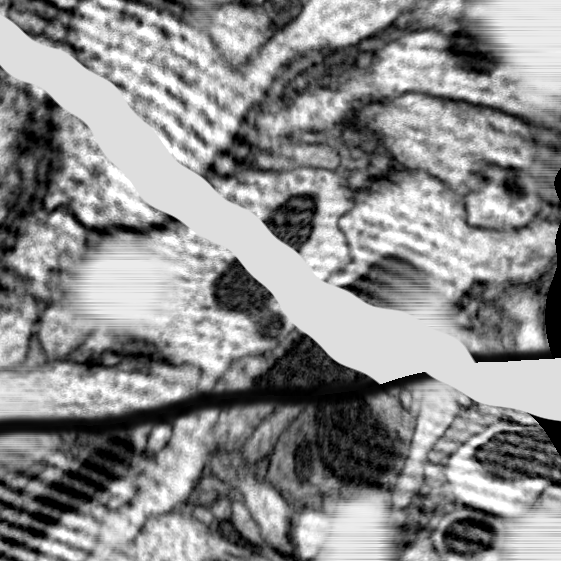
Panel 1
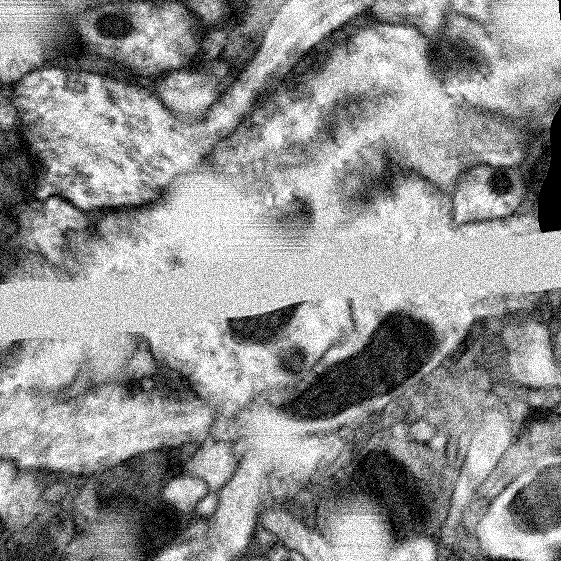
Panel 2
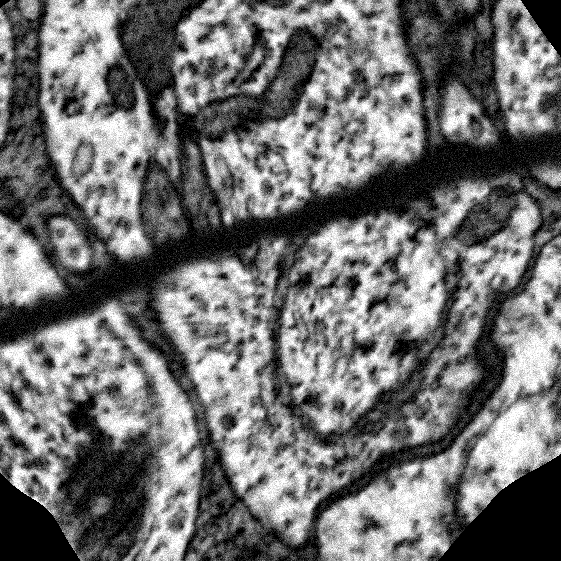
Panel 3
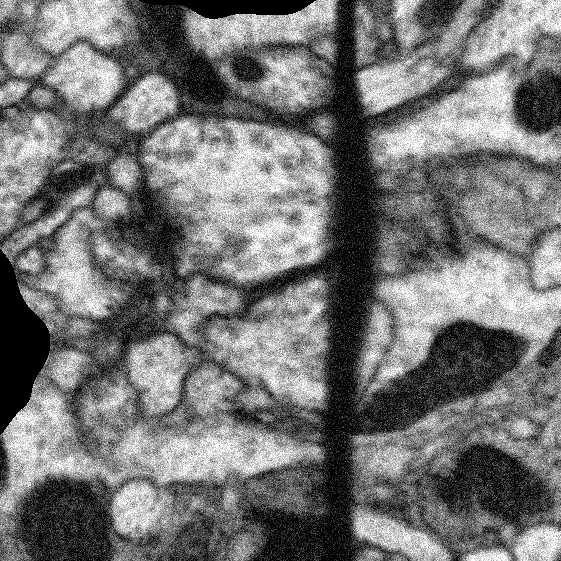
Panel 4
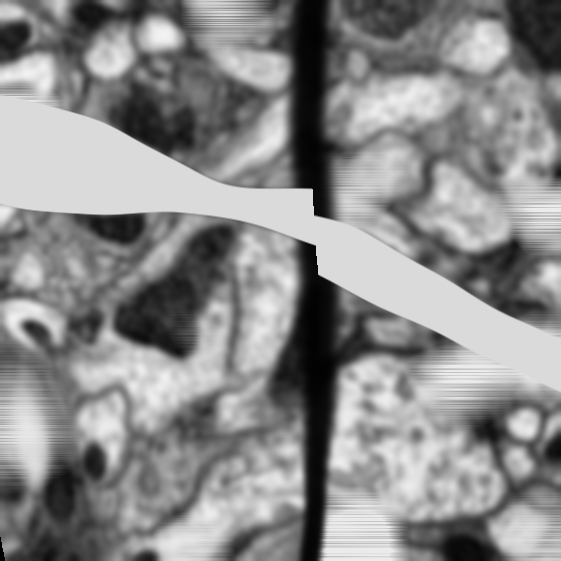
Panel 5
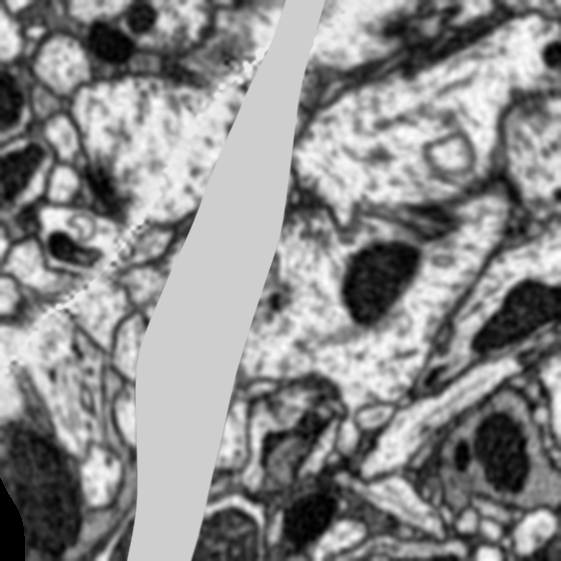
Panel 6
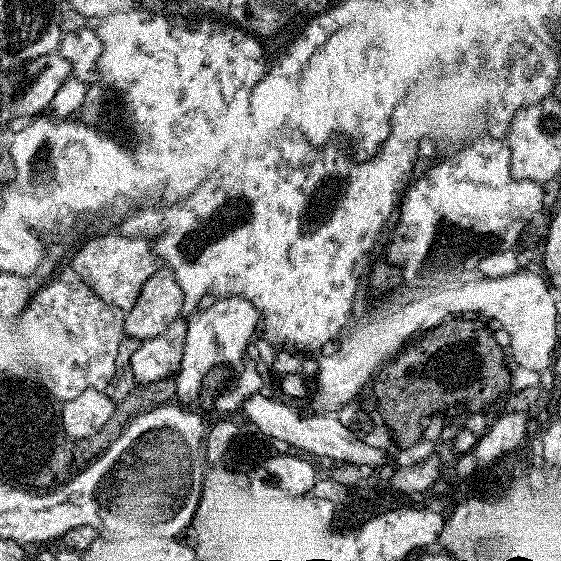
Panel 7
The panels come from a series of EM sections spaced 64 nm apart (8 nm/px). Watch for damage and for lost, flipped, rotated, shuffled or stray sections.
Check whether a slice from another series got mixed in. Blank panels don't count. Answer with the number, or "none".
3

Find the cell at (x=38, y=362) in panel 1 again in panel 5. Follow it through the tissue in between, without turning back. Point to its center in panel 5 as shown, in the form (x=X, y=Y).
(x=446, y=140)

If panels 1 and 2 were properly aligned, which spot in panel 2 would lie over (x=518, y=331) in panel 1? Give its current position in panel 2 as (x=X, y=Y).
(x=527, y=360)

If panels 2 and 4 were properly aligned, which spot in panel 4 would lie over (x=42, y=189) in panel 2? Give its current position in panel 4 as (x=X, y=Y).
(x=182, y=266)

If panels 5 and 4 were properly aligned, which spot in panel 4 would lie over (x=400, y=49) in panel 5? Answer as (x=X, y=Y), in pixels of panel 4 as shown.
(x=195, y=501)

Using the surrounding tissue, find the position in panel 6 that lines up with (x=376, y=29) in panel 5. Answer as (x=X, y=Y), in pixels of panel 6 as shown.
(x=237, y=518)

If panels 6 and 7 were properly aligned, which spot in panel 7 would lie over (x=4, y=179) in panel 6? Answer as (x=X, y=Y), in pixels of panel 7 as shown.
(x=7, y=91)

